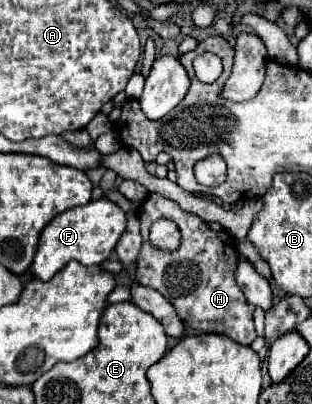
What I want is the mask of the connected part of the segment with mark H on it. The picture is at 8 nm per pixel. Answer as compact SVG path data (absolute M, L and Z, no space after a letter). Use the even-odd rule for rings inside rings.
M149 194L149 198L139 208L141 218L141 236L143 246L135 262L135 276L137 282L143 286L151 286L157 292L161 292L177 310L181 320L191 328L199 332L217 332L233 338L239 344L251 344L257 338L255 326L253 326L253 306L249 306L245 294L237 286L235 280L235 262L237 262L237 240L229 232L213 232L207 222L203 222L199 216L183 212L177 202L161 196L161 194ZM159 218L171 218L177 220L181 228L181 246L177 252L163 254L157 252L147 236L149 228Z

